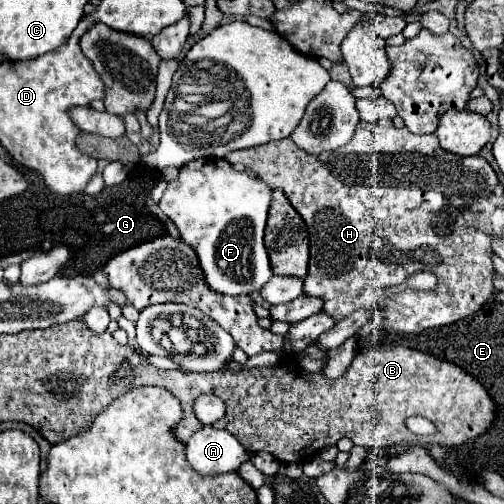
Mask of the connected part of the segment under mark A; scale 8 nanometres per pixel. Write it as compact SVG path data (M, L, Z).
M204 426L186 444L186 460L196 474L218 476L236 472L248 460L248 452L226 430Z

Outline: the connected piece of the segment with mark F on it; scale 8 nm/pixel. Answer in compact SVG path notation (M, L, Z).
M222 158L192 160L186 166L182 166L178 178L168 184L162 196L162 212L176 224L182 242L190 244L196 250L200 258L200 266L206 274L206 282L214 292L230 294L230 296L252 294L272 278L272 268L264 246L264 228L268 220L272 192L274 190L268 184L264 184L260 178L254 178L248 172L234 170Z

